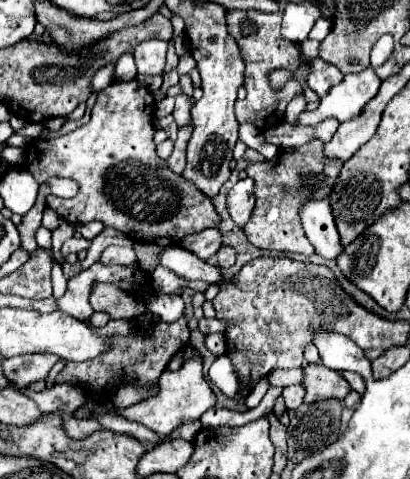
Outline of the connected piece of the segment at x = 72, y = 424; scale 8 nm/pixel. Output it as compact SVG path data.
M71 416L71 418L63 420L63 430L65 430L67 436L71 436L75 440L81 440L81 438L85 438L85 436L97 432L97 430L103 430L103 426L95 416L89 418L89 420L77 420L77 418Z

